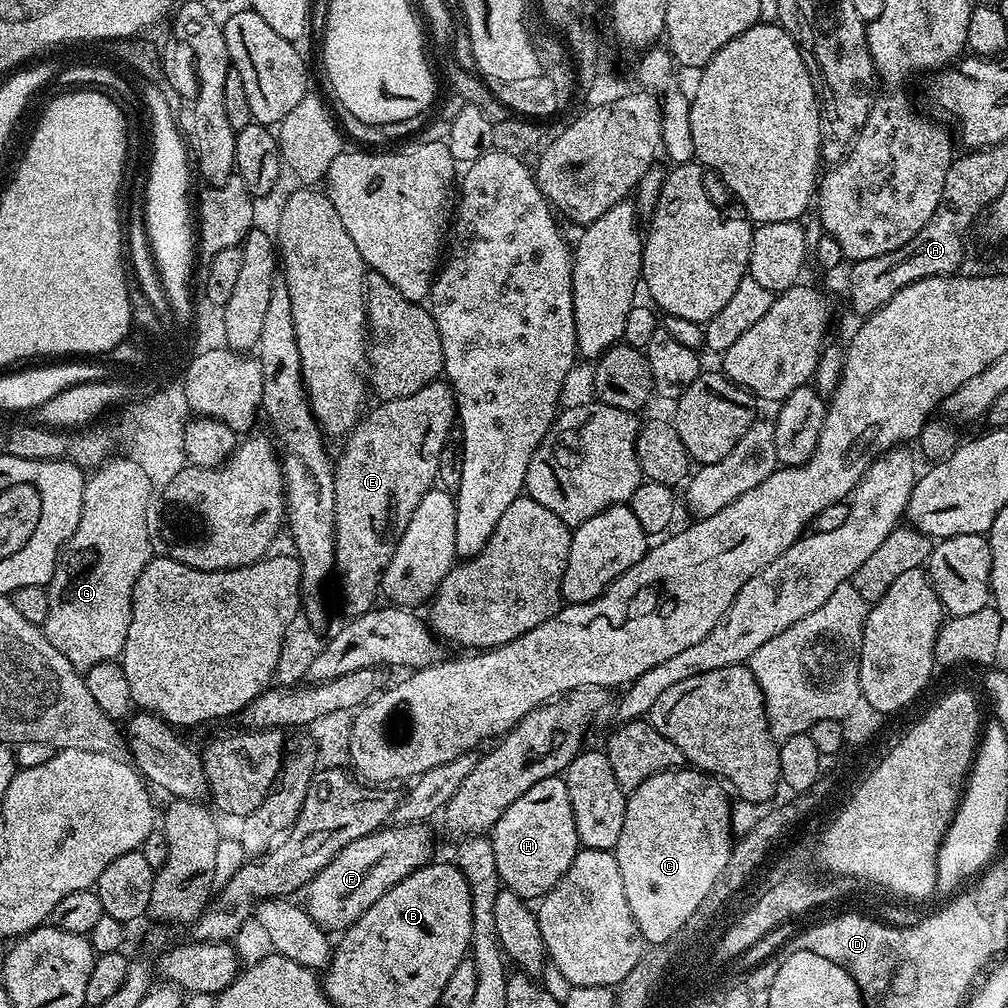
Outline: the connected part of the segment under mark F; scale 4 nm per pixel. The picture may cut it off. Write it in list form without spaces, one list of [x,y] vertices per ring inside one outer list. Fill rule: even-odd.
[[[424,824],[385,826],[378,832],[350,842],[306,885],[310,918],[329,933],[350,927],[386,890],[433,859],[432,832]]]

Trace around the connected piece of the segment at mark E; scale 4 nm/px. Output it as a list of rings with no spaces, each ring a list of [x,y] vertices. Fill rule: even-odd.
[[[444,382],[427,384],[418,394],[410,394],[410,398],[386,400],[377,405],[347,435],[340,457],[337,455],[334,460],[335,571],[338,580],[340,576],[340,592],[344,595],[344,612],[348,618],[366,614],[377,603],[386,566],[390,566],[390,558],[394,558],[394,550],[418,502],[437,483],[442,450],[458,420],[455,395]]]

